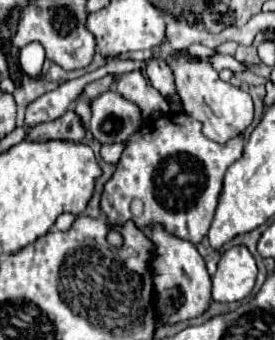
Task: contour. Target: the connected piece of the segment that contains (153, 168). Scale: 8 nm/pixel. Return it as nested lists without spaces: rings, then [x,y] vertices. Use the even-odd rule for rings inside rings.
[[[165,114],[155,122],[139,128],[127,144],[113,178],[105,184],[101,208],[111,224],[135,220],[149,234],[151,222],[163,222],[175,236],[201,242],[207,234],[227,168],[243,154],[243,136],[225,146],[203,136],[201,126],[189,114]],[[133,198],[143,202],[143,214],[133,216],[129,204]]]

